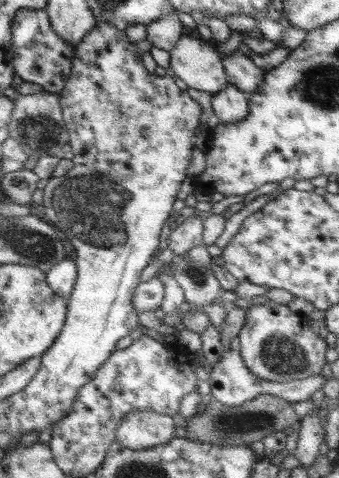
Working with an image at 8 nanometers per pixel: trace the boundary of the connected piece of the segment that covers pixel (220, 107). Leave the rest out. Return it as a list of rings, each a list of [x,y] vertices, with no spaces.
[[[228,82],[226,89],[220,89],[212,95],[212,109],[220,122],[234,123],[248,115],[248,97],[248,94],[242,93]]]

